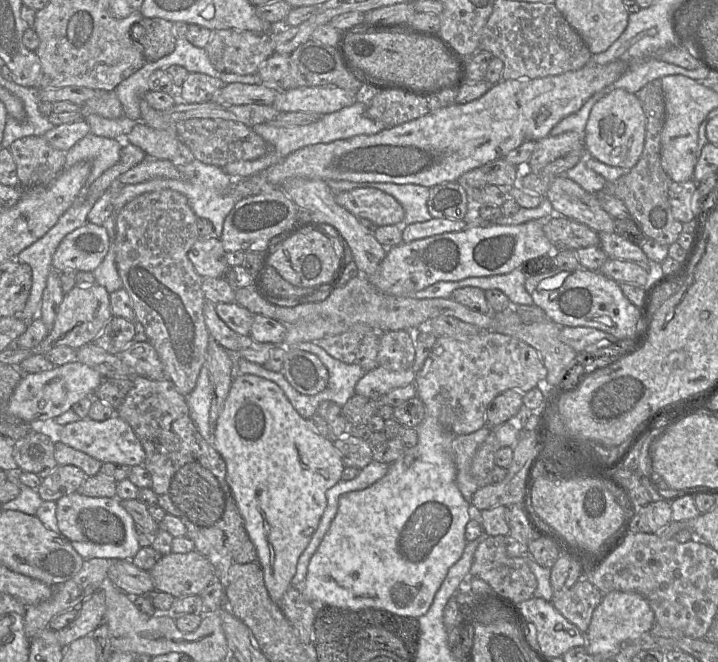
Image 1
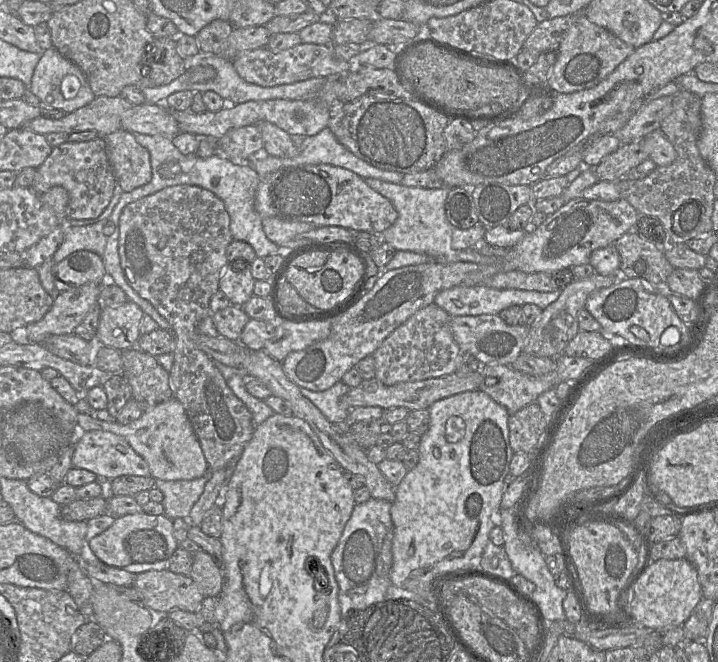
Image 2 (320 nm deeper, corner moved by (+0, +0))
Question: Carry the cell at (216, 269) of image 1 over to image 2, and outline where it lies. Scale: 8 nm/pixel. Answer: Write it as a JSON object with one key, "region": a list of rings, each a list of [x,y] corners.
{"region":[[[237,259],[228,263],[224,269],[219,280],[219,290],[227,295],[232,304],[242,306],[254,295],[255,281],[251,265],[246,260]]]}

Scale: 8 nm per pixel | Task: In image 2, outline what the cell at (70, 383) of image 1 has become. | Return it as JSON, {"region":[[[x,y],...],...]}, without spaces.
{"region":[[[174,397],[144,411],[140,418],[128,424],[120,424],[115,420],[102,421],[84,413],[78,414],[77,424],[79,432],[100,430],[125,438],[135,452],[147,462],[150,475],[154,479],[193,480],[209,473],[207,460],[192,424],[183,405]]]}

